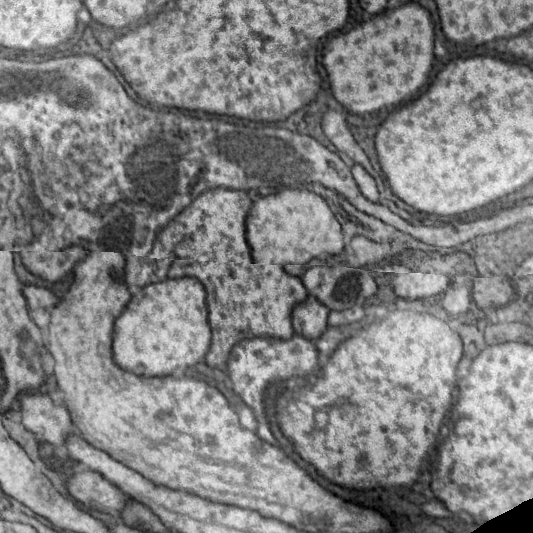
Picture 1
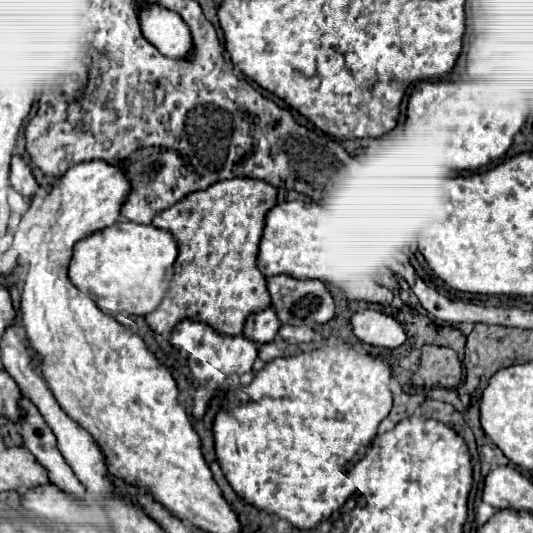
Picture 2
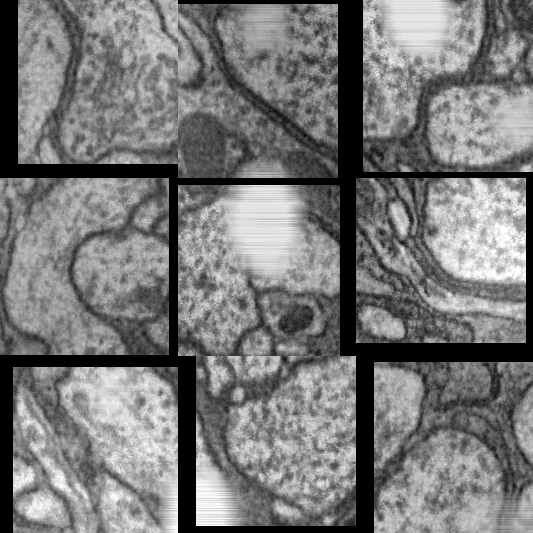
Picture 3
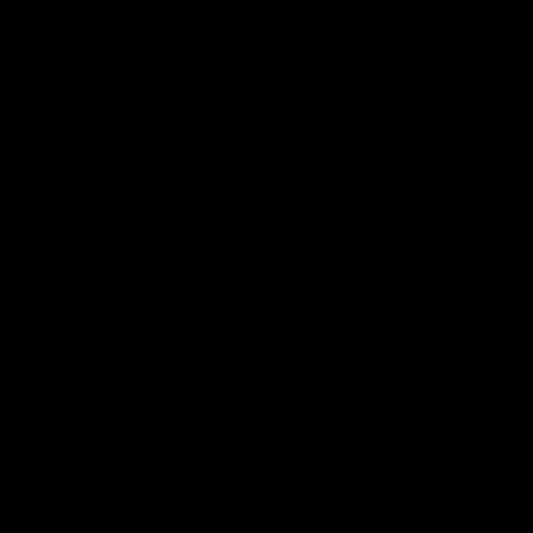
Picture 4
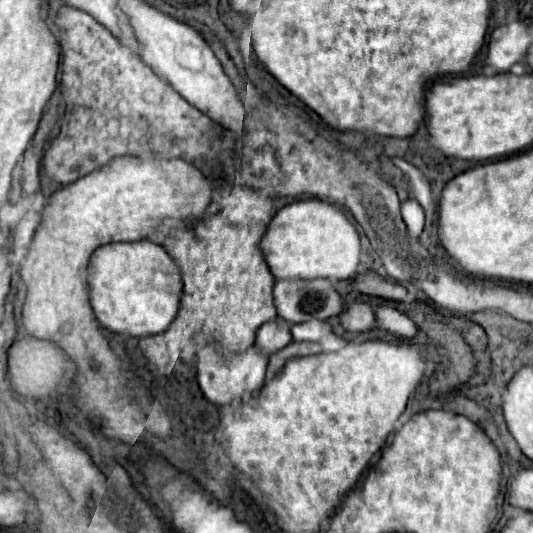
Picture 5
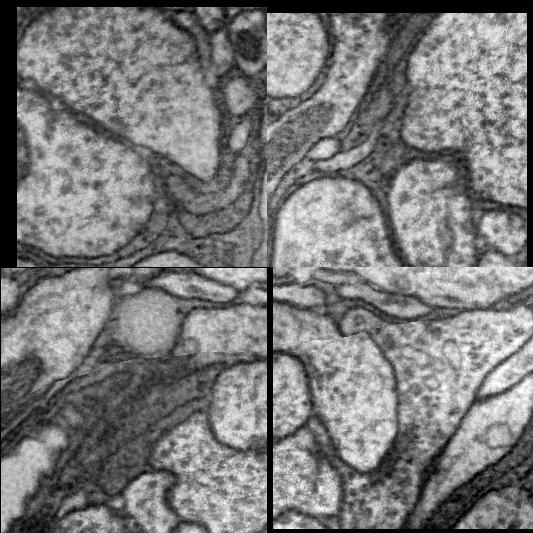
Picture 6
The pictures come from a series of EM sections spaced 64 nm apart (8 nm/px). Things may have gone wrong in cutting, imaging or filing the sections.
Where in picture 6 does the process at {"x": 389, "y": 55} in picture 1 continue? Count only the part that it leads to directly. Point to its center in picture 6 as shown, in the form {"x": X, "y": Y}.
{"x": 429, "y": 212}

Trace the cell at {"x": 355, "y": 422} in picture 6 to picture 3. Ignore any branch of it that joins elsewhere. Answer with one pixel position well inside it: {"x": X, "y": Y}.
{"x": 137, "y": 429}

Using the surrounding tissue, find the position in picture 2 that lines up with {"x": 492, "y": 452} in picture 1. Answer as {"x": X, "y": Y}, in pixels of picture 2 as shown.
{"x": 392, "y": 529}

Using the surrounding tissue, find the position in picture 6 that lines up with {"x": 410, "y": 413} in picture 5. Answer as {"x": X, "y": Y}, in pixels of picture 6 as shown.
{"x": 149, "y": 157}

